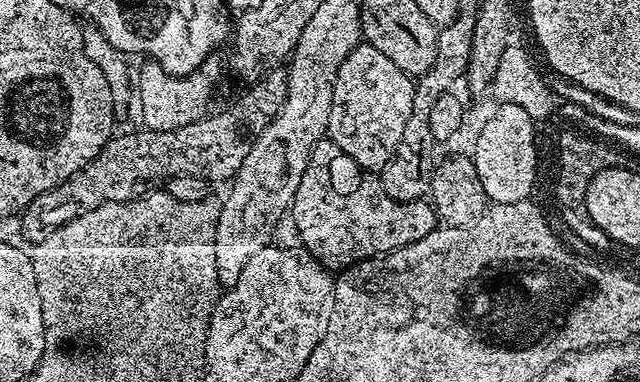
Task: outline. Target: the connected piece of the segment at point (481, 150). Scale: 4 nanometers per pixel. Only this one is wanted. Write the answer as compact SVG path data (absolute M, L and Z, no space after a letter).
M504 102L481 127L477 135L477 152L471 158L479 173L479 181L483 181L483 189L493 203L514 203L530 198L534 193L533 186L537 183L537 127L534 116L527 113L518 103Z

